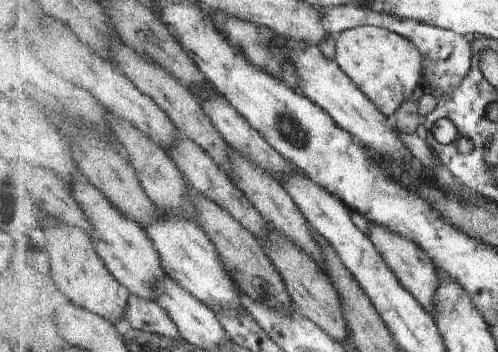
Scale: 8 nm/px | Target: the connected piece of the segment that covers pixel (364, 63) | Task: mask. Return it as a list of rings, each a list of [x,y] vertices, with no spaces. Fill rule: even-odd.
[[[363,25],[342,32],[338,36],[336,60],[381,112],[392,119],[411,96],[422,92],[419,82],[424,76],[424,56],[412,40],[393,30]]]

